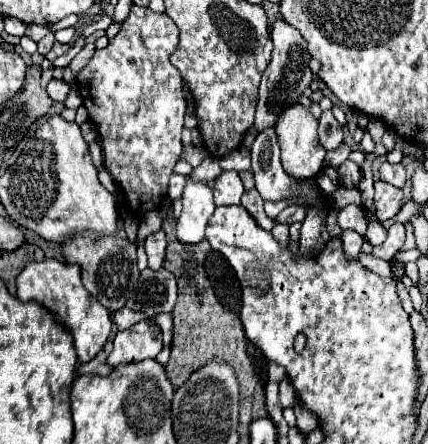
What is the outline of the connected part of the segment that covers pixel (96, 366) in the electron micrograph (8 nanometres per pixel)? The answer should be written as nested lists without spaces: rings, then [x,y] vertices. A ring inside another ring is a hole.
[[[107,341],[105,347],[103,347],[91,361],[87,361],[87,363],[83,363],[83,365],[77,367],[77,375],[85,375],[85,373],[109,375],[109,373],[111,373],[111,367],[107,365],[107,357],[109,357],[109,353],[111,353],[111,347],[113,347],[113,343]]]

